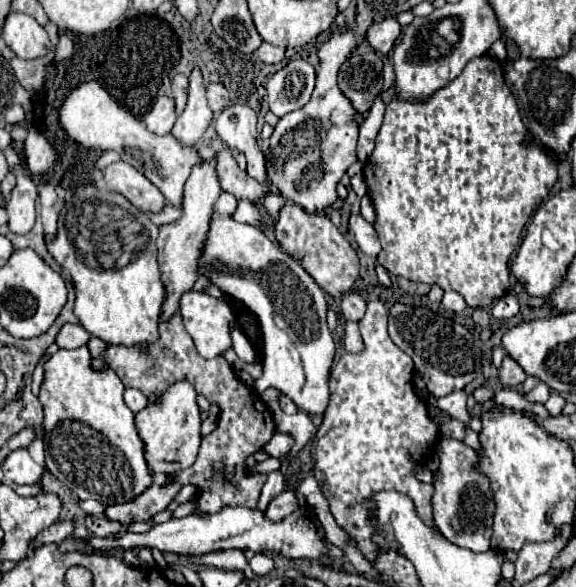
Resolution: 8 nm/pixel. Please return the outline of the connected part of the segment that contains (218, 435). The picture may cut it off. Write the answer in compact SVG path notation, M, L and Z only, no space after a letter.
M174 314L170 320L160 324L160 340L150 346L148 352L128 346L106 346L104 348L106 364L120 376L126 388L138 388L150 402L160 402L160 396L176 382L190 382L198 394L204 394L210 404L218 404L220 418L216 428L202 440L200 452L192 468L178 474L176 480L184 484L194 484L198 488L196 512L208 516L220 512L224 506L244 506L256 508L258 496L266 482L266 474L250 472L246 458L262 450L276 432L272 410L260 400L260 396L246 386L226 362L224 356L204 360L190 334L186 332L180 314Z

